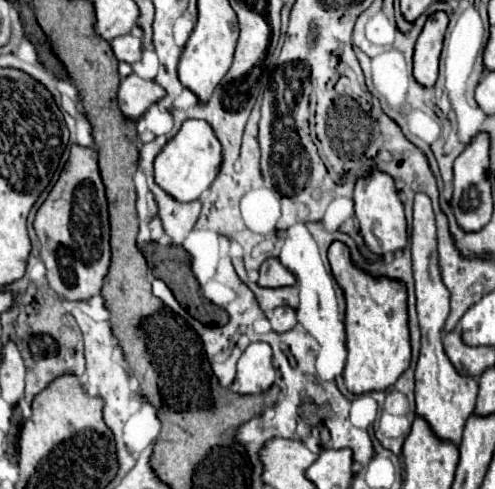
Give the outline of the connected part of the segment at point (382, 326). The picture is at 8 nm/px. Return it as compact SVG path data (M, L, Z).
M335 241L329 247L329 263L337 283L347 301L345 329L347 329L347 365L343 371L349 393L361 395L371 391L385 391L391 387L411 361L409 327L407 327L407 295L403 283L387 277L375 279L355 269L349 259L349 249Z

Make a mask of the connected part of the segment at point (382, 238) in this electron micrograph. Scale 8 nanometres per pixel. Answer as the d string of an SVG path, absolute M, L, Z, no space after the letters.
M371 171L367 177L357 179L353 203L355 203L355 217L359 221L359 231L371 253L375 255L395 253L407 245L407 221L403 213L403 203L397 197L395 181L387 173Z

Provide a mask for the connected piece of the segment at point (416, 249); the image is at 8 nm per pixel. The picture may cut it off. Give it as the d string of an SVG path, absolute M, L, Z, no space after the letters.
M425 193L415 195L413 203L413 229L411 229L411 253L413 253L413 279L417 297L417 317L421 325L421 355L415 369L415 403L417 415L423 417L431 431L453 445L461 443L465 421L473 415L477 397L477 379L463 377L449 363L443 347L443 325L449 315L449 289L441 281L439 259L437 259L437 233L431 199Z

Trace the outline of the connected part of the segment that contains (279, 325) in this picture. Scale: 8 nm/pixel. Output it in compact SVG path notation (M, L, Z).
M277 307L275 311L267 313L267 319L275 333L285 333L297 325L297 317L291 307Z

